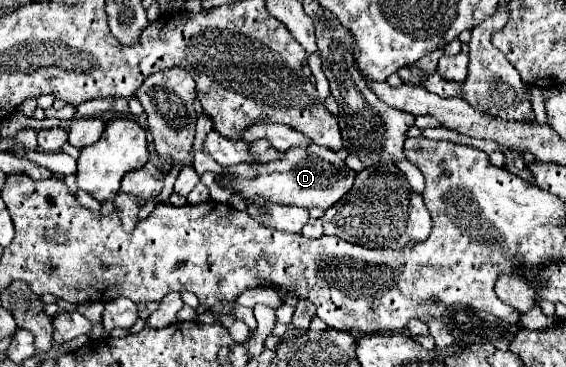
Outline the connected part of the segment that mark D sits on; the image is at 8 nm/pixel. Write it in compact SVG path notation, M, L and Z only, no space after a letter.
M204 114L198 116L196 122L196 138L194 138L194 170L200 174L202 184L210 190L210 198L214 202L228 204L234 194L240 194L244 200L252 200L254 196L262 196L270 202L288 204L288 206L304 206L304 208L322 208L328 210L334 206L354 184L356 172L350 170L344 160L338 158L338 154L330 148L310 144L310 146L294 146L294 150L282 152L280 160L264 162L248 166L246 162L234 164L234 166L220 166L210 156L202 154L200 146L206 138L206 134L212 130L210 118Z

